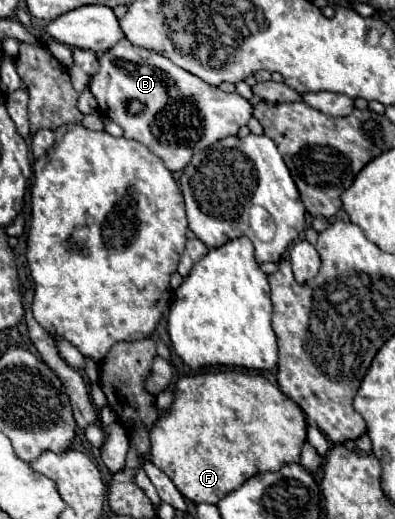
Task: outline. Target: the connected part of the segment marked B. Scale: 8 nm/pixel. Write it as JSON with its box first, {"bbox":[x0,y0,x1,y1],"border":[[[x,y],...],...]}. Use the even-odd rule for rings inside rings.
{"bbox":[91,39,253,171],"border":[[[121,39],[117,45],[107,49],[99,57],[99,73],[93,77],[91,91],[99,103],[101,115],[113,119],[127,139],[143,143],[149,151],[153,151],[157,157],[163,159],[165,167],[169,171],[181,171],[185,165],[189,165],[193,153],[229,137],[237,135],[241,125],[247,125],[249,117],[253,115],[253,105],[243,99],[239,93],[225,93],[215,85],[207,85],[197,75],[181,69],[167,57],[147,51],[141,47],[131,45],[127,39]]]}

